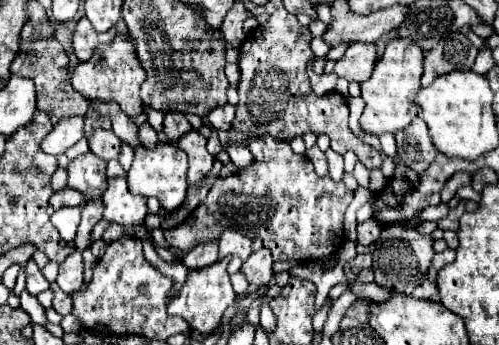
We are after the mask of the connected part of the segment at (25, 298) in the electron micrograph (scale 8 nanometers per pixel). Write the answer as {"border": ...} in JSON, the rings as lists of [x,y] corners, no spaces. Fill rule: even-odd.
{"border":[[[22,290],[22,294],[20,294],[20,306],[22,306],[22,310],[32,318],[34,324],[46,324],[42,304],[40,304],[28,290]]]}

